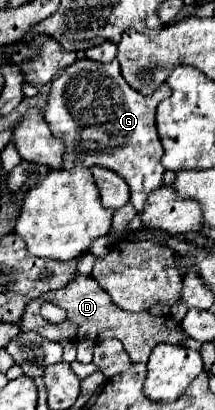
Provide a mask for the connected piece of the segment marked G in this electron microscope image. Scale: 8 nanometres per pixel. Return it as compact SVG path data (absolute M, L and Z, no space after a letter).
M89 59L69 65L53 83L45 109L45 121L55 137L65 139L65 169L71 171L75 163L85 167L101 165L121 175L131 187L131 203L137 213L151 191L163 185L165 167L161 165L161 139L157 135L155 111L161 99L171 95L169 85L161 85L151 97L133 91L121 77L119 63L95 63Z

